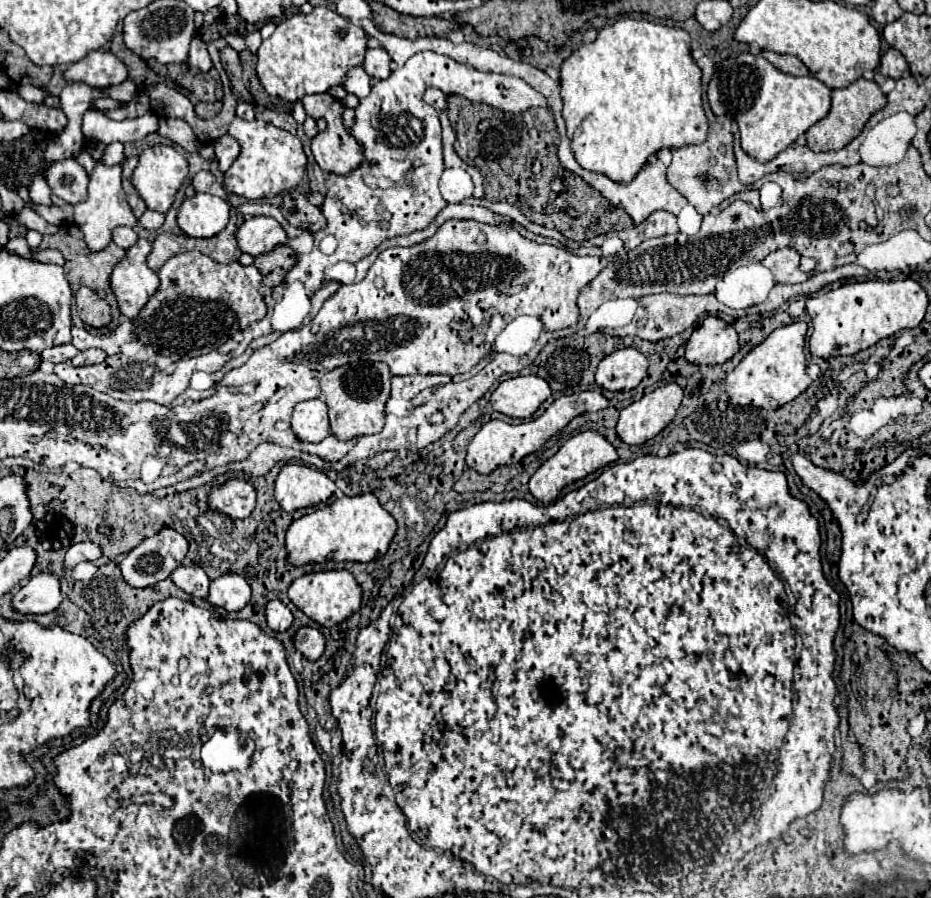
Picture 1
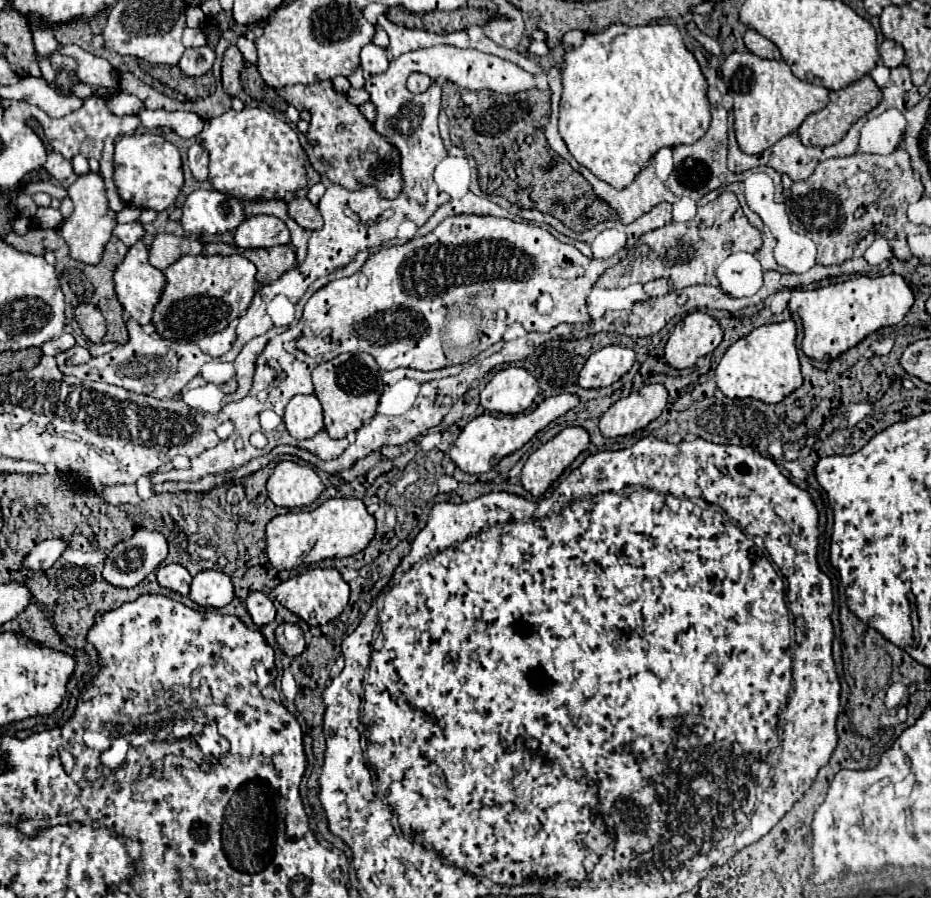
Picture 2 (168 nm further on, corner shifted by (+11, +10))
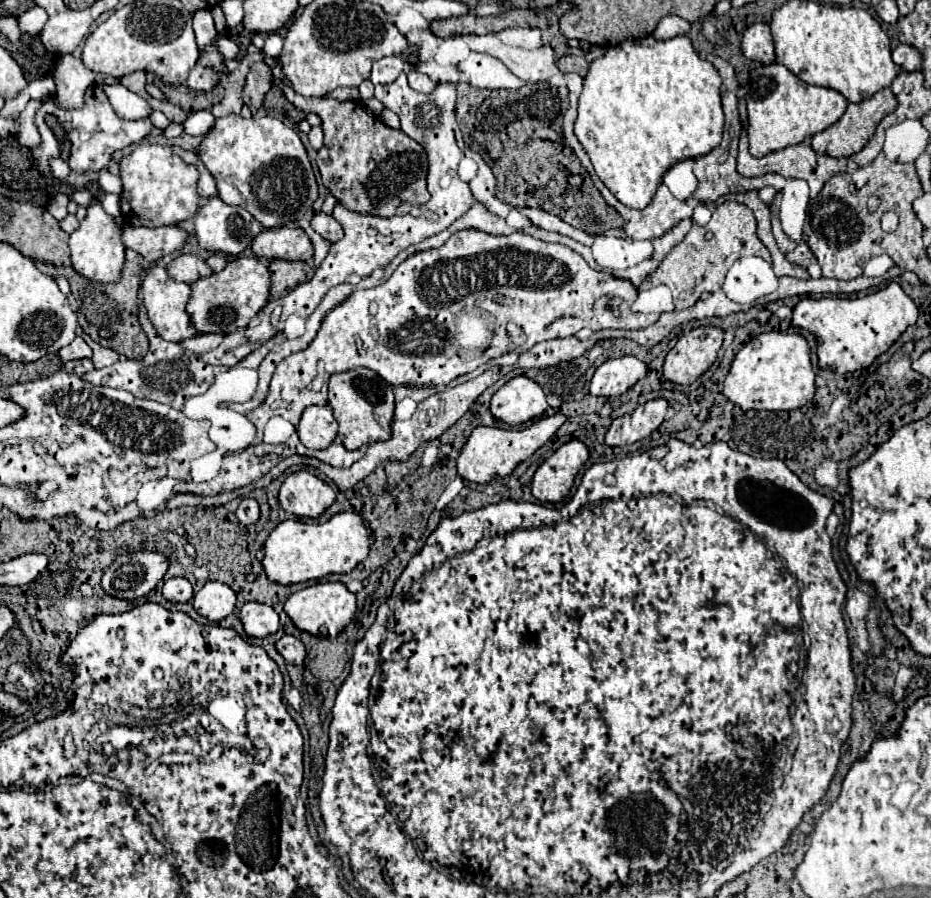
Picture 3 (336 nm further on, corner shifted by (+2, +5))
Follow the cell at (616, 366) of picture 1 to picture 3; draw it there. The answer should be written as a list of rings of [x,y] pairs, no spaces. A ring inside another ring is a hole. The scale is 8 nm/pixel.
[[[617,357],[597,367],[591,379],[591,395],[621,397],[641,377],[645,377],[647,365],[637,357]]]

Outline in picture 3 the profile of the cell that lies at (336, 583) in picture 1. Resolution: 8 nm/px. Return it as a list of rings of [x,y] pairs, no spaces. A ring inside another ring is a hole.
[[[339,581],[335,583],[315,583],[301,591],[295,591],[285,601],[285,613],[295,623],[299,631],[307,631],[313,637],[337,637],[355,617],[355,595]]]

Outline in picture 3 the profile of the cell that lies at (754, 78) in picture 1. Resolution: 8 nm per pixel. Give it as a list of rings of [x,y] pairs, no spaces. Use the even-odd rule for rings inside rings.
[[[779,63],[761,67],[761,73],[763,75],[751,75],[747,83],[749,149],[755,157],[765,157],[783,147],[797,145],[805,137],[831,127],[849,105],[849,101],[839,91],[807,85]]]

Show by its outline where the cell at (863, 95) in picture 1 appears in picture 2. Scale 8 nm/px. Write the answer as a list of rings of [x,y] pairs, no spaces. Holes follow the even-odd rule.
[[[862,76],[854,84],[842,88],[842,90],[832,90],[828,104],[822,110],[810,114],[802,122],[802,126],[798,128],[798,136],[804,146],[832,146],[842,140],[842,136],[850,130],[850,126],[858,118],[866,116],[874,106],[878,106],[880,100],[882,100],[880,88],[874,84],[874,80],[870,76]]]

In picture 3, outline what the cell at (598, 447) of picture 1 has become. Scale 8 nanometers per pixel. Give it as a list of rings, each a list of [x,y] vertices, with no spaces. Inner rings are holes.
[[[573,439],[559,447],[533,475],[531,481],[531,493],[541,503],[559,503],[563,501],[575,481],[575,475],[583,467],[583,463],[589,459],[587,447]]]

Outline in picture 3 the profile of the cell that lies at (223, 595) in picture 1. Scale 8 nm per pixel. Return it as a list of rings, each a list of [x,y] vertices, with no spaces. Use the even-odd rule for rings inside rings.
[[[219,581],[205,583],[193,597],[193,609],[209,621],[221,621],[235,609],[235,591]]]

